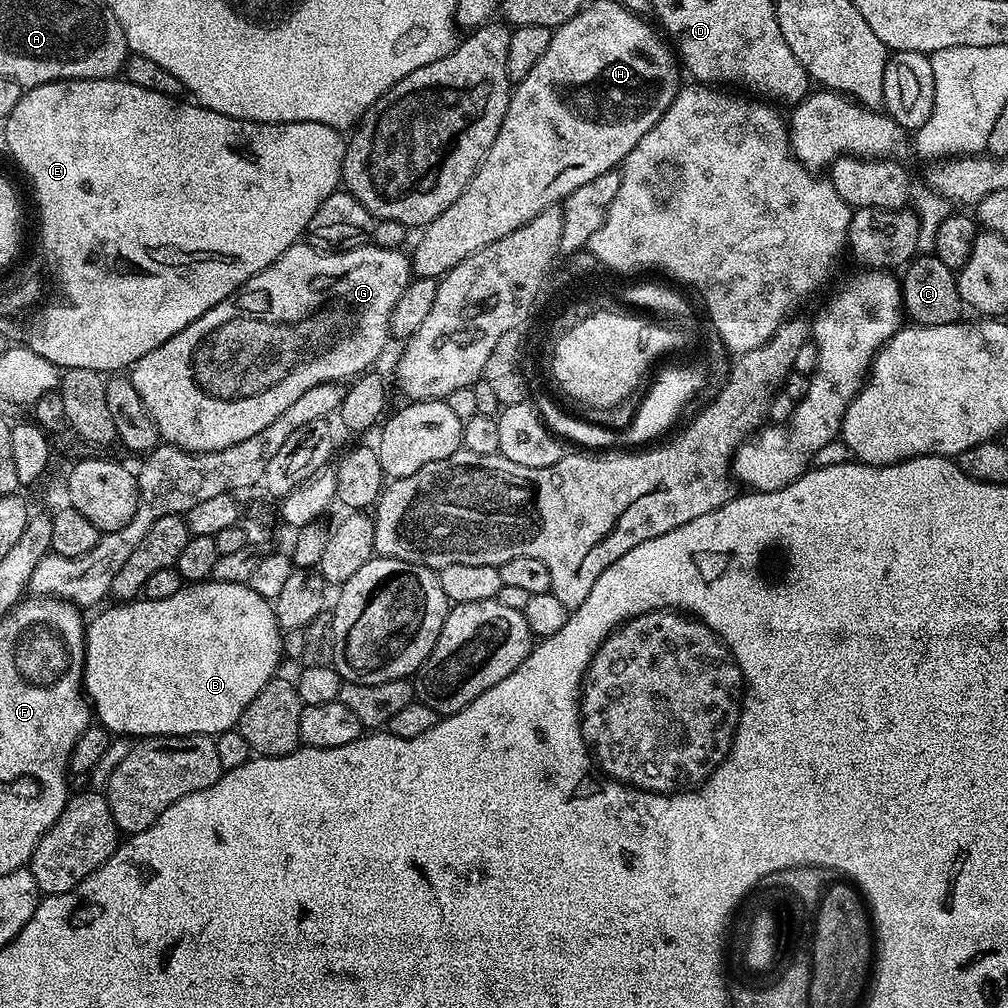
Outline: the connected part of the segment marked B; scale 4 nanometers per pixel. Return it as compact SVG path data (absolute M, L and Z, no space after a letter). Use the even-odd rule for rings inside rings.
M214 579L201 580L198 584L188 584L182 586L178 590L178 594L170 594L170 598L158 598L157 600L145 600L137 598L127 602L113 603L113 608L108 608L105 612L97 611L93 620L89 619L86 624L84 633L84 678L82 681L82 691L90 701L91 707L94 709L95 719L100 727L105 728L109 734L116 738L147 738L150 736L210 736L215 738L220 732L231 732L239 725L240 715L246 710L246 706L250 706L250 702L254 702L254 698L258 694L258 690L262 690L262 686L266 686L266 682L270 682L277 675L276 667L282 661L282 629L276 620L276 609L266 598L262 598L262 594L254 594L254 590L249 588L247 584L235 584L234 582L218 582Z

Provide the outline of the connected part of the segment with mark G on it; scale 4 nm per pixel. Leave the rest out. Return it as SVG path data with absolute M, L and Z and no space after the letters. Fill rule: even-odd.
M307 242L294 243L290 246L290 250L283 252L270 267L247 280L235 294L218 302L218 306L206 310L206 314L202 314L202 318L190 322L190 326L186 326L186 330L174 334L174 338L162 342L162 346L158 346L154 350L150 350L150 354L142 354L142 358L138 358L138 362L133 364L130 369L132 385L134 390L138 390L138 398L142 398L154 426L160 431L163 443L178 446L184 452L226 450L226 446L246 442L246 438L251 438L252 435L258 434L258 430L270 426L270 422L274 422L274 418L278 418L278 414L283 414L299 396L306 394L306 390L323 384L348 382L369 371L375 365L372 363L383 354L388 340L390 341L388 330L390 314L394 310L398 298L402 298L402 294L413 276L409 253L398 248L383 248L369 242L345 252L323 252L313 248Z

